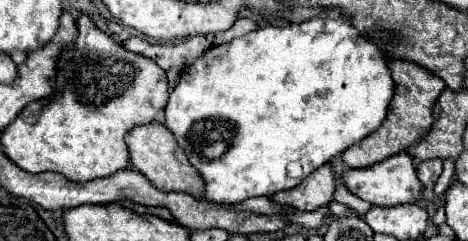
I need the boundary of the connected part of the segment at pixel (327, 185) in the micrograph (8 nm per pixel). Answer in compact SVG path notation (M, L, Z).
M329 164L311 172L297 188L289 192L277 192L271 196L271 202L277 206L291 206L299 212L313 212L325 206L335 194L335 176Z

